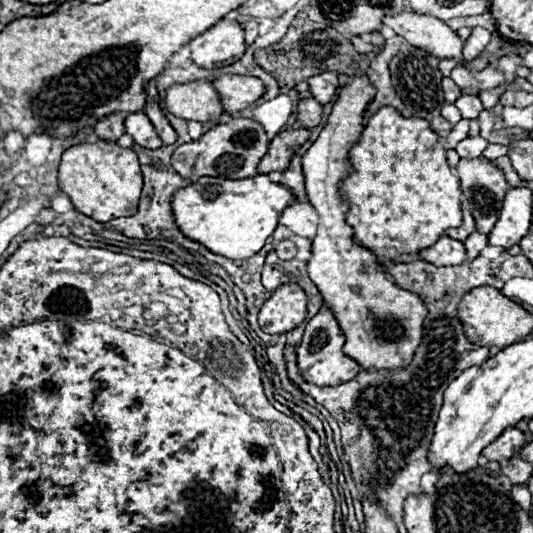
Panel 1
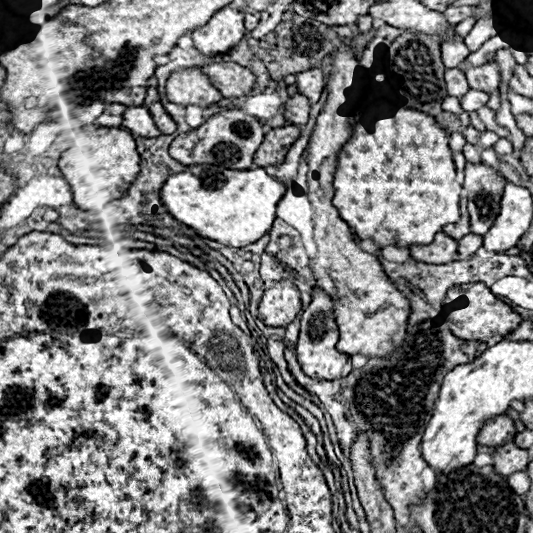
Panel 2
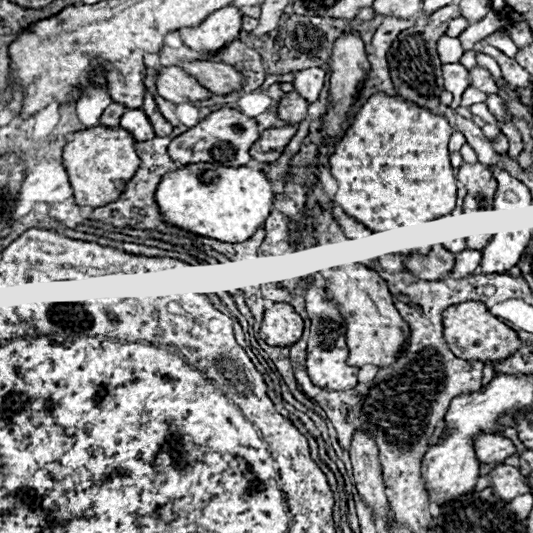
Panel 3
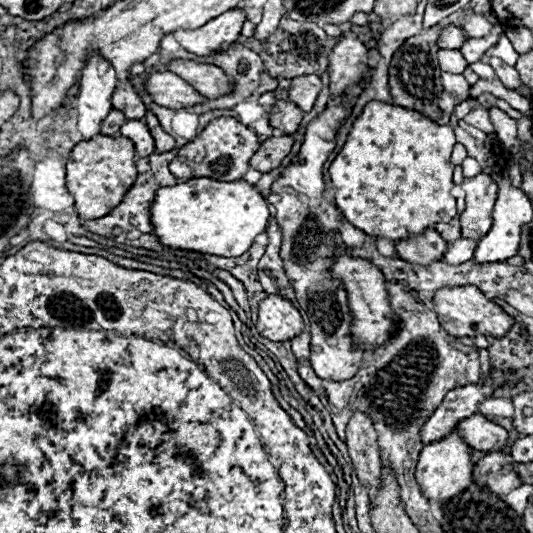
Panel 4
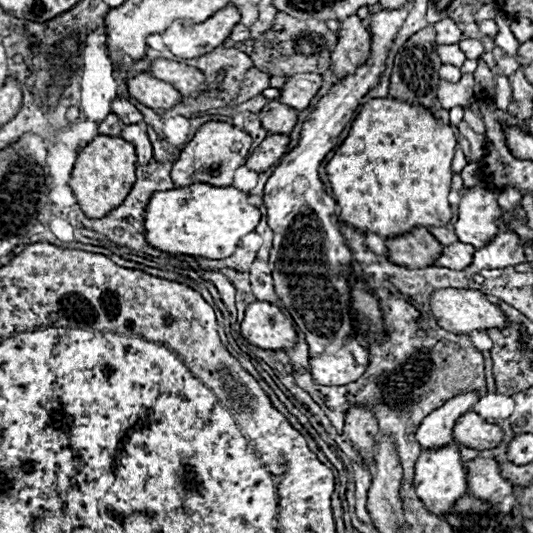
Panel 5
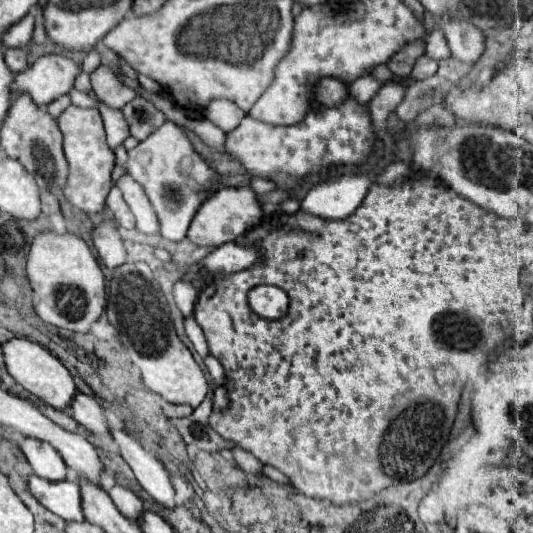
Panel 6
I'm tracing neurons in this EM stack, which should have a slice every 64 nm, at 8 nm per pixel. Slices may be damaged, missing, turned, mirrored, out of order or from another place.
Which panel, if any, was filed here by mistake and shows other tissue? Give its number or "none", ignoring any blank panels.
6

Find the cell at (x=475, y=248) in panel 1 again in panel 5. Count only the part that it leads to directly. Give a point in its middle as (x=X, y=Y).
(x=456, y=257)

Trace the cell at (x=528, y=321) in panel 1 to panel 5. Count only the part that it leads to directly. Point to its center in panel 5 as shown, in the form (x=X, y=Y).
(x=464, y=311)

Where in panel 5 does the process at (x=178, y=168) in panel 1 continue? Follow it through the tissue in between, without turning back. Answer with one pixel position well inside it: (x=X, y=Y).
(x=213, y=158)

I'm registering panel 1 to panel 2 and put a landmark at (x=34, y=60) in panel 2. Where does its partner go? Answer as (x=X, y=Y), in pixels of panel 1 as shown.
(x=27, y=47)

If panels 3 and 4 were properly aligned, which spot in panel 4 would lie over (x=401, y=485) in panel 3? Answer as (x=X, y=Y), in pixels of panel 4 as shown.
(x=400, y=477)

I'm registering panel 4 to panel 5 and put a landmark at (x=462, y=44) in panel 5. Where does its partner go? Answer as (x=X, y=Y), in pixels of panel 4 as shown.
(x=462, y=49)

